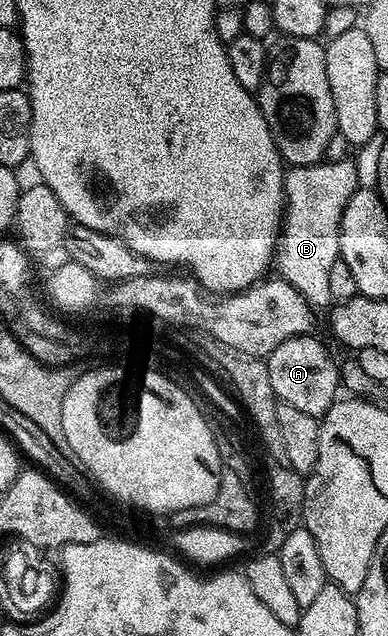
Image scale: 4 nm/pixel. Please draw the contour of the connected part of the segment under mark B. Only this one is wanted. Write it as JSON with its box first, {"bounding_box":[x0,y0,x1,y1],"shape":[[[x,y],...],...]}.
{"bounding_box":[274,160,356,309],"shape":[[[324,160],[306,168],[289,167],[284,174],[282,231],[274,257],[279,279],[307,298],[313,309],[327,309],[333,303],[330,294],[330,266],[340,259],[340,223],[346,202],[356,193],[356,161]]]}

